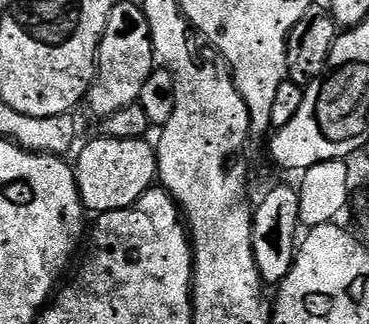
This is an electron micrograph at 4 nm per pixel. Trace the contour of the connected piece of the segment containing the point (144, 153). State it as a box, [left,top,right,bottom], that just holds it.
[73,136,159,215]

